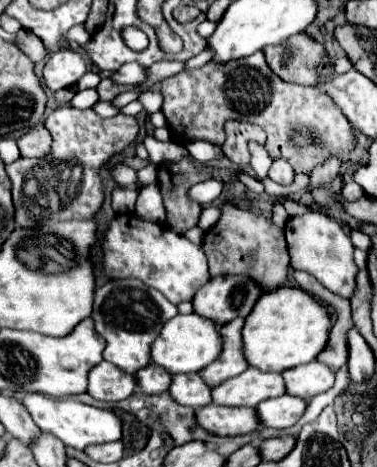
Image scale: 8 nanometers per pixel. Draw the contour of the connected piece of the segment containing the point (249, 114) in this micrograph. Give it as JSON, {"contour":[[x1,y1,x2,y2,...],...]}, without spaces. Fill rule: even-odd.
{"contour":[[263,51,223,65,207,63,193,71,181,71,161,81,161,93,161,111,173,137,181,145,199,139,223,143,223,125,227,119,251,121,267,133,265,149,271,153,273,161,285,159,295,173,307,175,317,165,323,165,327,157,339,157,347,163,349,155,357,147,353,127,331,99,315,87,303,87,279,79,265,63]]}

